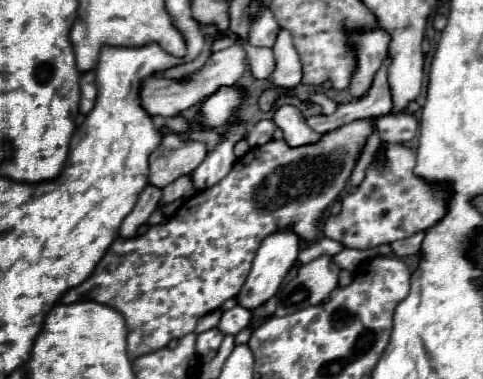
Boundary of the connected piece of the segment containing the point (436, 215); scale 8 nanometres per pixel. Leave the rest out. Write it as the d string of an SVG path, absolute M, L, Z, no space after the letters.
M382 143L382 147L386 147L386 163L372 163L362 185L342 199L342 213L338 217L328 217L322 227L326 237L352 249L368 249L426 231L446 213L448 189L444 185L430 185L412 173L416 163L414 151L392 143Z

